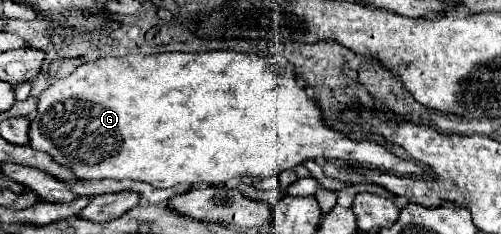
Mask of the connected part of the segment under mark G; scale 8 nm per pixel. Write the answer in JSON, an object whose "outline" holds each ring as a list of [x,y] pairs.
{"outline":[[[210,51],[210,53],[158,53],[158,55],[126,55],[126,57],[106,57],[88,61],[76,67],[76,71],[66,79],[56,79],[38,101],[38,115],[32,119],[30,125],[30,147],[36,151],[50,153],[58,163],[72,167],[74,175],[78,179],[134,179],[150,183],[152,187],[174,187],[178,183],[188,185],[218,185],[226,183],[236,177],[274,177],[282,171],[292,171],[296,165],[302,165],[308,159],[324,159],[324,161],[342,161],[342,163],[360,163],[360,165],[376,165],[384,167],[386,171],[392,171],[396,175],[418,175],[422,177],[424,171],[394,153],[390,153],[386,147],[378,145],[376,141],[354,141],[342,135],[340,131],[328,127],[322,119],[320,105],[308,95],[308,91],[298,85],[296,71],[290,61],[286,61],[282,55],[268,55],[260,57],[254,53],[234,53],[234,51]]]}

